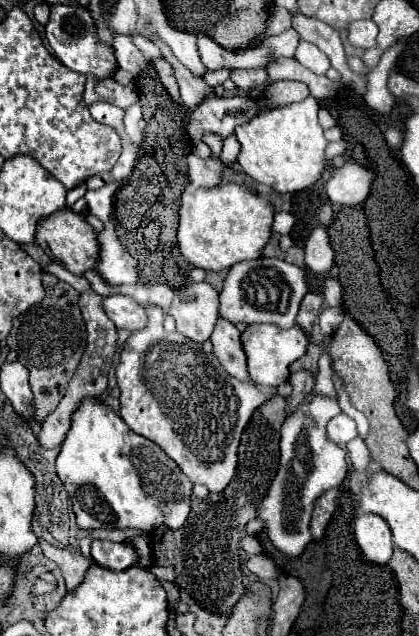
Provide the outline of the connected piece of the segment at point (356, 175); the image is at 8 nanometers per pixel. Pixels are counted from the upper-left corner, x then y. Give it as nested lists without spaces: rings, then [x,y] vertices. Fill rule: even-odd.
[[[348,160],[344,166],[332,172],[330,180],[326,182],[326,194],[332,204],[358,206],[368,198],[372,182],[374,172],[354,160]]]

